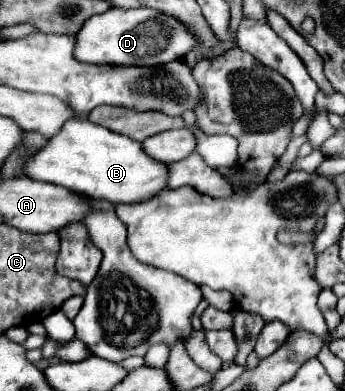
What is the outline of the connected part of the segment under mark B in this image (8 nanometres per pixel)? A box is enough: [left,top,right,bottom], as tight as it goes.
[24,118,168,204]

